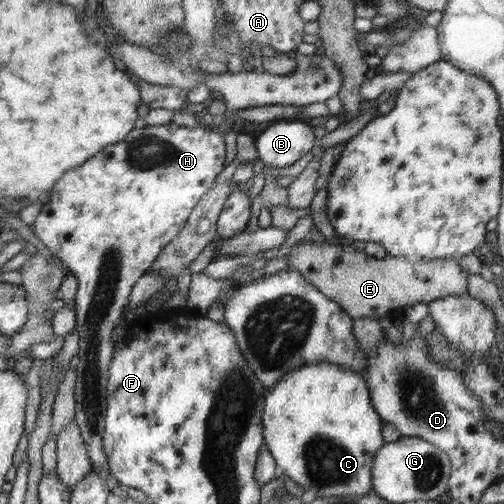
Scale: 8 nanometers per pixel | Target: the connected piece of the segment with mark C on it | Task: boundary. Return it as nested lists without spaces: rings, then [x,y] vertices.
[[[330,362],[306,364],[288,372],[277,384],[265,387],[264,401],[264,446],[270,449],[280,472],[306,490],[309,498],[374,493],[373,460],[387,442],[384,421],[372,406],[363,375]]]

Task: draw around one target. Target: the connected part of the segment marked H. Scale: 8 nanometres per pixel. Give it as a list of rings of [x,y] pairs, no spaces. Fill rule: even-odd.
[[[170,122],[166,125],[162,126],[148,126],[145,125],[143,128],[134,128],[134,130],[130,133],[129,136],[127,136],[124,139],[124,142],[121,142],[120,144],[110,144],[110,148],[106,148],[106,150],[102,150],[102,152],[98,152],[98,156],[94,156],[94,160],[88,159],[86,160],[86,164],[80,164],[80,166],[77,167],[72,167],[72,170],[69,170],[66,172],[66,174],[62,175],[62,178],[58,180],[56,183],[56,186],[52,187],[51,194],[50,194],[50,201],[47,204],[43,204],[42,209],[40,210],[40,213],[38,214],[38,217],[36,218],[36,222],[34,222],[34,235],[36,235],[36,238],[44,244],[44,247],[47,248],[47,250],[54,254],[66,268],[78,279],[78,290],[76,292],[75,298],[72,301],[72,304],[74,304],[74,309],[76,309],[76,328],[74,332],[78,332],[78,336],[80,336],[80,343],[79,343],[79,349],[78,349],[78,356],[79,356],[79,363],[76,366],[76,382],[75,382],[75,398],[76,398],[76,412],[75,412],[75,421],[76,424],[80,427],[80,434],[82,435],[82,439],[84,439],[84,443],[86,443],[86,450],[88,452],[88,456],[90,460],[92,460],[92,464],[95,468],[102,468],[102,470],[109,470],[108,468],[108,461],[106,461],[106,452],[104,451],[104,440],[102,440],[102,436],[104,435],[105,432],[105,416],[108,414],[108,384],[109,384],[109,370],[110,370],[110,359],[113,358],[114,354],[114,349],[115,346],[112,344],[110,341],[110,335],[112,335],[112,331],[116,326],[116,320],[120,318],[120,316],[123,316],[125,314],[125,308],[128,305],[128,302],[130,300],[130,293],[132,290],[132,286],[140,280],[140,278],[143,278],[145,274],[150,270],[150,268],[155,264],[155,261],[158,260],[158,256],[161,254],[162,251],[165,250],[166,246],[170,245],[172,241],[177,239],[179,236],[179,233],[182,231],[182,228],[185,228],[185,225],[188,223],[189,217],[192,215],[193,209],[199,204],[200,200],[204,197],[206,192],[208,192],[208,188],[212,186],[212,182],[214,180],[217,180],[217,176],[221,174],[222,171],[224,171],[224,162],[226,162],[226,146],[224,146],[224,138],[222,138],[222,134],[220,134],[220,129],[215,130],[212,132],[212,130],[204,130],[204,126],[200,126],[197,128],[190,128],[184,127],[184,126],[179,126],[174,124],[173,122]]]

